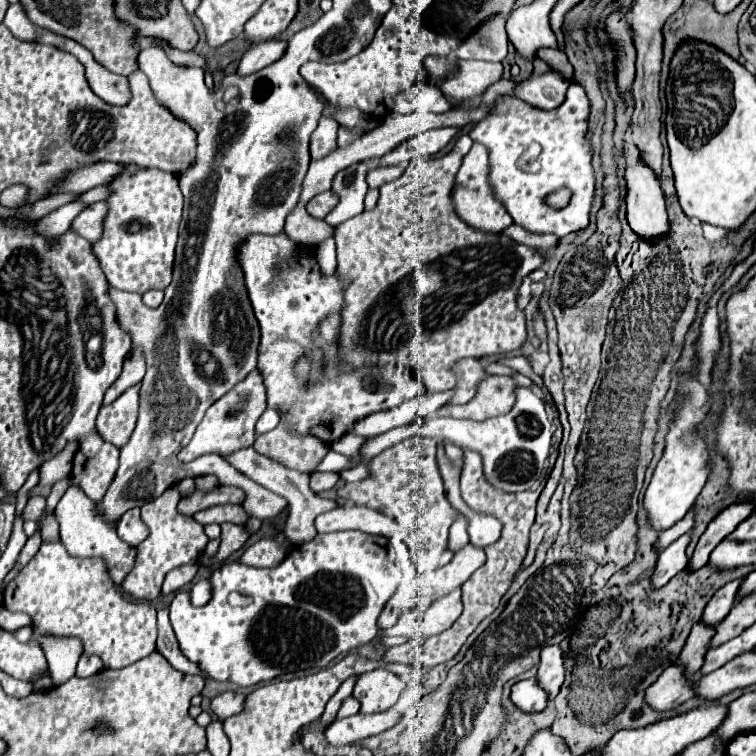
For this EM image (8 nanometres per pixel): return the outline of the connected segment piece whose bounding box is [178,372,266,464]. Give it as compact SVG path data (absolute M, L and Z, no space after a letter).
M252 372L252 374L248 374L248 378L238 382L238 386L234 386L228 394L224 394L216 404L212 404L208 408L204 420L198 424L198 428L196 428L192 440L188 442L188 446L184 446L178 452L178 462L186 464L196 460L198 456L204 456L204 454L228 456L228 454L232 454L240 448L252 446L254 440L256 440L254 424L262 416L264 410L266 410L264 382L260 378L260 372Z

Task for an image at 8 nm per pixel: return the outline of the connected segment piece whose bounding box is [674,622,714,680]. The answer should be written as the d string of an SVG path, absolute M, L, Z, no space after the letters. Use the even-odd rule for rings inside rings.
M698 622L698 624L692 628L692 632L690 632L686 644L682 646L682 652L678 654L678 658L676 658L674 664L684 666L688 680L692 680L692 678L696 676L696 672L700 670L700 666L702 666L702 662L704 662L706 646L708 646L708 642L710 642L712 636L714 636L714 628L708 628L708 626L704 626L702 622Z

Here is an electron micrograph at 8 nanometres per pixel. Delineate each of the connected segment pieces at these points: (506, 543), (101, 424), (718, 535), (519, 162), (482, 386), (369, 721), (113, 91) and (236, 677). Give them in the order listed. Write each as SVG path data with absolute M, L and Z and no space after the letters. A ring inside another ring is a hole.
M464 452L466 460L464 460L464 470L460 476L460 492L462 492L462 500L466 502L466 506L472 512L478 514L492 514L494 518L498 518L502 522L502 534L500 538L486 546L486 564L482 568L478 568L464 584L462 584L462 602L464 602L464 612L460 614L460 618L442 634L438 634L438 654L430 654L430 664L428 668L448 662L456 656L456 652L460 650L460 646L466 642L466 638L474 632L474 628L486 618L490 616L498 604L500 598L504 596L504 592L510 588L518 566L522 564L526 550L528 550L528 532L530 526L534 524L534 514L536 514L536 500L540 496L540 490L534 492L516 492L516 494L504 494L496 488L492 488L484 474L482 474L482 462L478 454L472 452Z
M140 384L128 388L120 398L116 398L110 406L102 406L96 426L100 436L114 444L116 448L122 448L136 424L136 414L138 414L138 390Z
M744 502L744 504L732 504L728 506L724 512L720 512L706 528L706 532L700 536L696 550L692 554L692 558L688 560L688 570L698 570L700 566L704 566L708 562L708 556L712 554L712 550L716 548L716 544L720 540L724 540L744 518L748 518L752 514L754 504L752 502Z
M576 82L570 84L564 104L548 112L504 94L496 98L494 110L470 130L470 138L488 148L488 184L494 198L508 210L514 224L528 232L562 238L588 224L594 196L594 174L590 164L592 148L584 138L588 128L588 108L586 92ZM528 150L534 150L534 154L524 158ZM560 188L568 188L572 196L564 208L554 208L546 202L546 196Z
M488 376L478 384L472 402L464 406L448 404L444 406L444 410L452 418L476 418L476 420L486 420L496 414L506 414L514 402L512 394L514 388L516 382L510 376Z
M386 710L378 714L356 714L344 720L334 720L326 730L326 742L330 746L346 746L360 742L368 736L380 734L388 728L392 728L400 720L400 712L396 710Z
M62 38L64 46L62 50L74 54L86 68L86 78L88 78L88 84L90 88L104 100L104 102L110 105L124 104L130 100L130 92L128 92L128 82L126 82L126 76L120 76L120 74L114 74L110 70L106 70L102 64L98 64L92 56L92 52L88 48L84 48L82 44L74 42L74 40L68 40L68 38Z
M344 530L318 534L310 542L294 546L292 554L274 568L252 568L240 562L226 562L212 572L210 584L212 598L202 608L194 608L188 602L188 592L176 594L170 604L172 628L184 656L200 664L210 678L246 688L258 682L270 682L288 672L324 668L338 654L374 640L380 630L378 616L398 588L398 568L394 550L384 536Z

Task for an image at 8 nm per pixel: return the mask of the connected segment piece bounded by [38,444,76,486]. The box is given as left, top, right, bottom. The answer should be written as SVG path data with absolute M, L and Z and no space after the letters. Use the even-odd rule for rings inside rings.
M68 444L64 452L60 452L56 458L52 458L44 466L40 466L38 486L54 486L56 482L66 480L72 470L74 452L76 452L76 444Z

